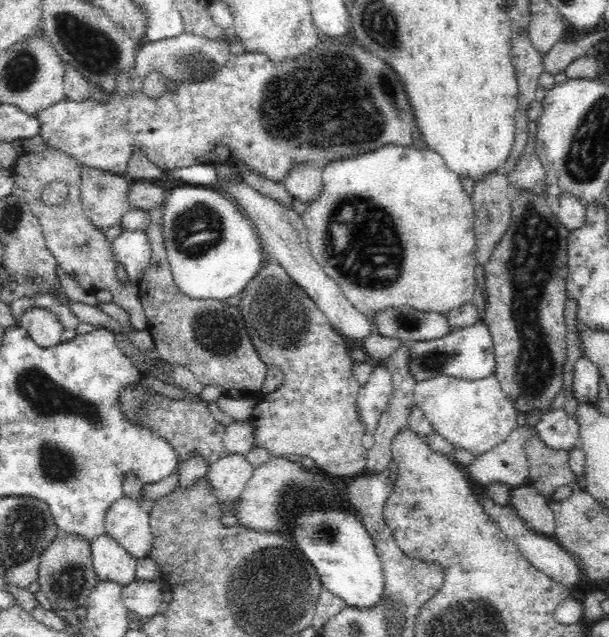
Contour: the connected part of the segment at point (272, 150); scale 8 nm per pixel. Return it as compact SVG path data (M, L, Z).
M319 44L315 50L311 50L305 56L287 60L287 62L271 62L265 54L255 54L255 52L245 52L239 56L233 56L227 60L227 64L213 74L211 78L203 80L203 82L177 82L179 90L177 94L165 92L163 98L159 100L151 100L145 94L137 94L137 96L129 96L129 98L117 98L113 94L113 98L109 102L105 102L105 106L101 106L95 100L83 100L83 102L75 102L75 100L63 100L57 102L55 106L43 108L39 110L39 114L35 114L35 120L39 124L39 136L43 138L45 146L51 150L57 150L61 154L67 154L69 158L75 158L79 164L91 166L95 170L103 170L115 176L125 176L127 174L127 164L131 158L133 150L143 150L143 154L147 154L147 158L151 162L155 162L155 166L159 166L161 170L179 170L179 168L189 168L189 166L199 166L199 164L207 164L207 162L245 162L249 168L253 168L257 174L263 174L263 178L275 180L275 182L283 182L287 172L291 170L291 164L297 162L315 162L323 168L323 164L329 164L331 160L339 160L343 156L353 156L353 154L363 154L369 150L377 150L383 144L393 144L393 146L413 146L413 130L415 130L415 120L413 120L413 110L409 106L409 96L403 88L403 82L399 80L399 76L395 74L395 70L391 70L381 58L369 54L365 48L361 46L343 46L343 44Z

